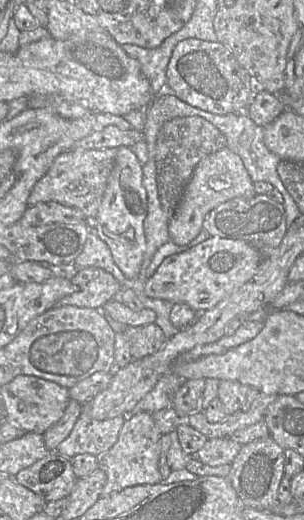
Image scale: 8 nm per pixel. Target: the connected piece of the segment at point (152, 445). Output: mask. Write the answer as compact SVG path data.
M148 412L137 413L125 420L116 443L100 457L100 468L107 475L101 497L135 485L154 485L162 482L158 466L161 436Z

